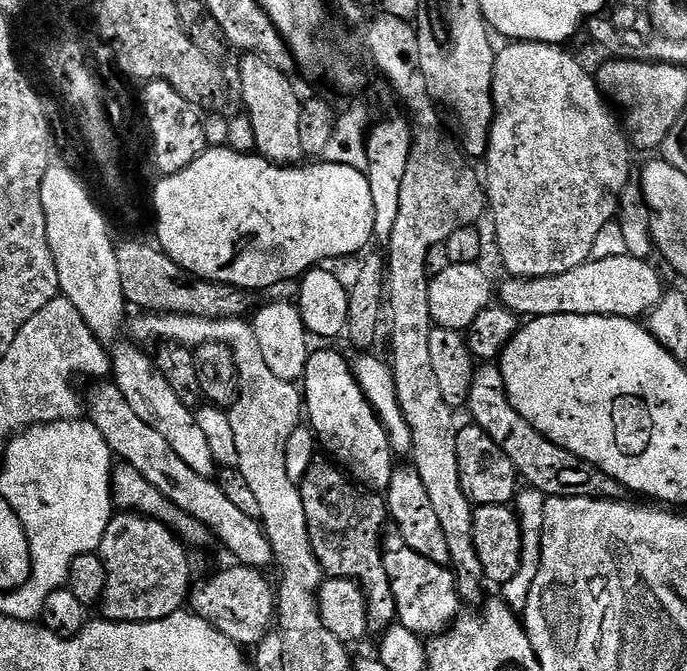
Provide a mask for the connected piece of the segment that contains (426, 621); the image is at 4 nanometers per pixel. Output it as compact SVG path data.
M388 534L382 540L382 555L386 568L386 578L390 580L390 590L396 603L396 619L406 630L424 638L441 635L452 627L452 621L462 612L460 593L456 590L455 575L442 564L422 558L398 534Z

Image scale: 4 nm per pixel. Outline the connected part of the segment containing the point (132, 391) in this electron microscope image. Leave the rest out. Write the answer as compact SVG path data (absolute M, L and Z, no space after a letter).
M113 347L110 352L110 376L118 390L122 390L122 398L130 402L134 414L138 414L138 418L142 418L142 422L146 422L150 430L158 430L158 434L162 434L162 438L170 442L170 450L174 450L174 454L178 454L178 458L182 458L182 462L186 462L190 470L209 478L217 475L215 456L198 426L193 409L187 408L182 398L178 398L178 394L170 390L170 382L158 375L153 357L149 353L147 356L136 348Z

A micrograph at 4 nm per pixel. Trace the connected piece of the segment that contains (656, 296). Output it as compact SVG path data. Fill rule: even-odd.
M626 255L592 260L561 276L538 280L508 278L501 288L499 285L498 300L509 312L521 318L578 314L636 320L651 312L662 295L660 276L650 264L647 259Z

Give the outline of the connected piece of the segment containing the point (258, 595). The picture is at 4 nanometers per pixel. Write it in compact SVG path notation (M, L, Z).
M232 564L232 567L208 577L202 584L198 582L192 586L189 607L240 647L255 647L271 631L278 614L275 587L263 576L257 568Z

